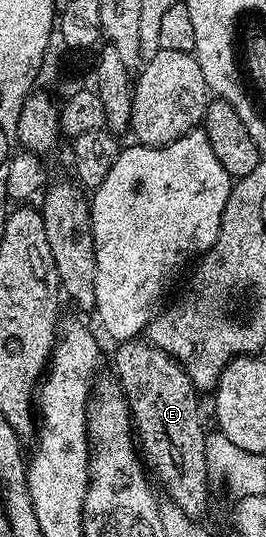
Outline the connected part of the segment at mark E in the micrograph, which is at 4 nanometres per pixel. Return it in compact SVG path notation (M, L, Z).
M124 341L114 348L115 373L119 376L120 385L118 388L131 406L133 425L141 440L146 464L155 468L156 479L171 496L168 497L170 504L181 507L185 515L203 519L207 513L207 504L211 501L211 493L207 490L208 434L205 432L205 424L197 419L200 394L182 365L150 341Z

